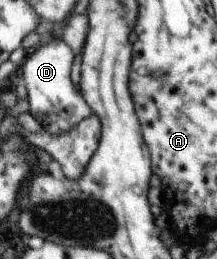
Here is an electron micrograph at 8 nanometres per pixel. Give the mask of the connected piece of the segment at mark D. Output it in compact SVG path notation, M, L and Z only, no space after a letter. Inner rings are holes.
M62 36L54 39L45 38L34 54L27 56L20 66L23 79L28 86L29 113L42 126L43 130L54 134L64 134L76 128L82 118L92 116L87 100L76 90L70 74L74 62L74 50Z

